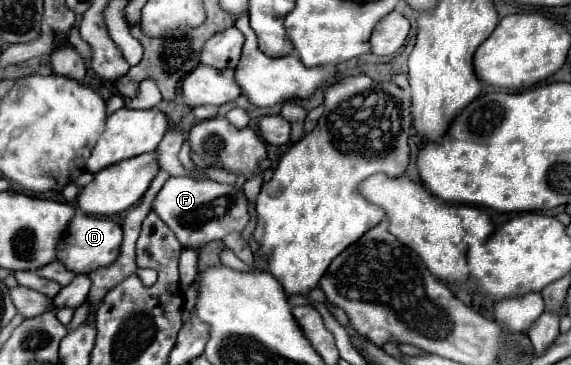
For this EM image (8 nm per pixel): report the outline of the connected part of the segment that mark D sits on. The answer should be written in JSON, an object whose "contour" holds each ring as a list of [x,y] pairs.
{"contour":[[[76,213],[66,227],[62,241],[58,243],[58,261],[66,265],[72,273],[90,273],[102,265],[110,265],[116,259],[122,243],[122,229],[106,217],[90,217]]]}

